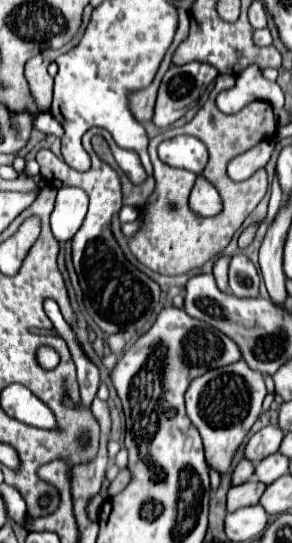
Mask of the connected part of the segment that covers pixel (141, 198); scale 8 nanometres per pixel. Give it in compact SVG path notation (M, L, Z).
M115 165L115 169L117 169L121 183L123 183L123 203L131 205L131 207L143 207L145 201L149 199L149 195L153 193L153 187L155 187L153 177L147 177L141 185L135 185L127 179L127 175L117 165Z

